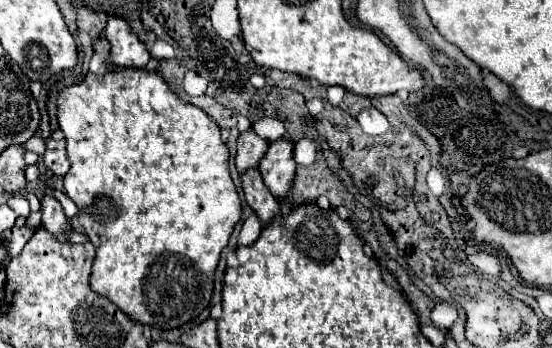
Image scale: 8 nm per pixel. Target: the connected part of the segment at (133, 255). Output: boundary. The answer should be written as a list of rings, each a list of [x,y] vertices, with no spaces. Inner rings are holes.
[[[96,39],[94,41],[94,57],[88,65],[88,75],[82,79],[82,83],[66,87],[58,95],[58,121],[60,129],[66,137],[66,157],[70,161],[70,171],[64,177],[64,191],[66,195],[78,205],[80,225],[84,227],[88,239],[96,247],[96,257],[92,263],[90,273],[90,287],[94,293],[106,297],[114,305],[118,305],[120,311],[128,313],[128,317],[136,323],[158,327],[158,329],[176,329],[198,317],[210,303],[212,297],[212,283],[214,283],[214,271],[220,259],[222,249],[228,245],[230,235],[240,221],[240,197],[232,183],[230,171],[228,171],[228,147],[222,143],[220,127],[196,105],[184,103],[178,99],[168,83],[150,69],[108,69],[108,41]]]

